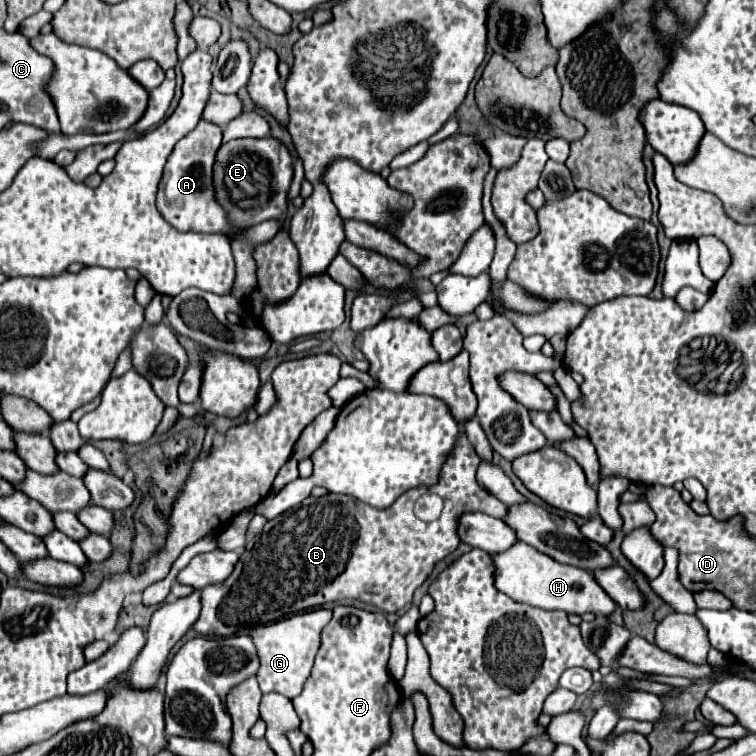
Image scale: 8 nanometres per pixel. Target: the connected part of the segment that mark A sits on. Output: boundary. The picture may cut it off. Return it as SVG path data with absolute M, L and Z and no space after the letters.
M199 121L199 125L175 145L173 153L167 159L165 173L157 191L157 209L163 215L163 219L177 231L223 233L223 235L227 233L227 237L235 241L241 235L241 229L231 227L227 213L215 199L213 163L219 147L221 147L221 129L207 121Z

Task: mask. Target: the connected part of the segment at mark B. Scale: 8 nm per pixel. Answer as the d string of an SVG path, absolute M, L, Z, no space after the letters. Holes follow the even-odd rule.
M461 431L443 463L437 485L409 489L387 509L375 511L371 505L341 493L307 497L267 521L263 531L247 541L249 549L241 553L227 581L207 585L201 591L203 609L193 625L195 631L209 637L243 635L253 625L271 623L289 613L293 615L343 599L373 603L383 613L397 613L411 603L413 591L429 577L435 563L457 549L457 519L463 513L481 511L491 517L503 517L507 511L497 497L477 483L475 471L479 463L479 455ZM425 491L437 493L445 501L441 517L431 523L413 515L413 503Z

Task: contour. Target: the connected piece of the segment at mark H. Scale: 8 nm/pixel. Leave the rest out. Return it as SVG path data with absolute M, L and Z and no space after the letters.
M513 543L511 549L501 551L491 555L493 559L493 579L495 579L495 587L509 595L511 599L519 601L519 603L527 603L533 607L541 607L541 609L561 609L565 613L601 613L601 615L609 615L615 611L615 603L611 601L611 597L607 597L607 593L603 593L603 589L597 585L597 581L591 577L591 573L587 573L585 569L573 567L573 565L563 565L557 563L555 559L547 557L545 553L539 553L535 547L527 545L527 543Z

